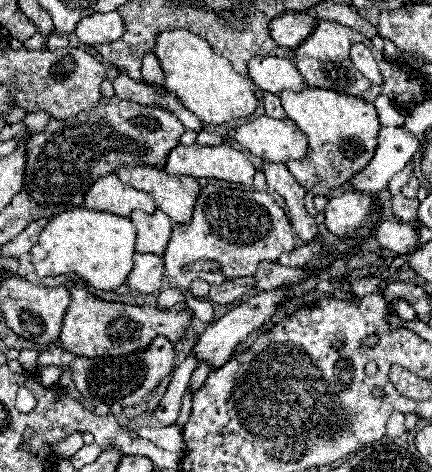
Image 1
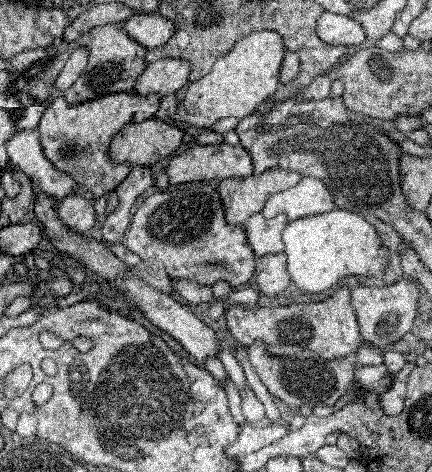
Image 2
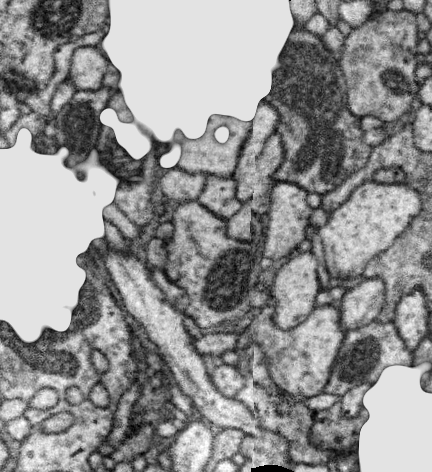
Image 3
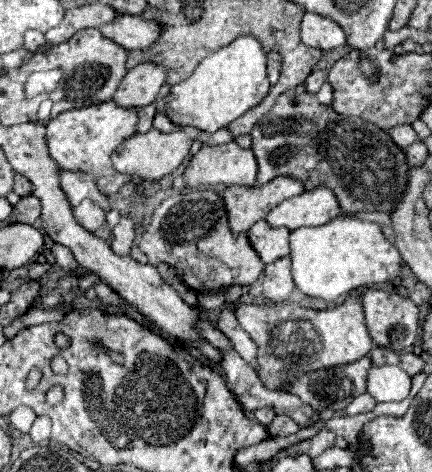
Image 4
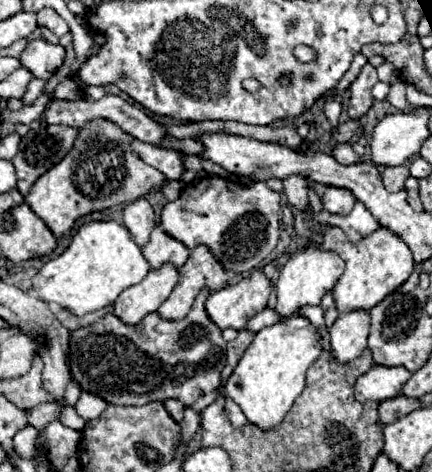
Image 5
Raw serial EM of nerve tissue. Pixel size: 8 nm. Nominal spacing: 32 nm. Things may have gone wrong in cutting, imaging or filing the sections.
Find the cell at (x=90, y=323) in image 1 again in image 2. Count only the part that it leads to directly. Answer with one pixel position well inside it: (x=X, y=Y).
(x=327, y=330)

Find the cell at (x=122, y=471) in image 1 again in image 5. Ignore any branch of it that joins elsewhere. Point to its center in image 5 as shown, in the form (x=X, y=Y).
(x=43, y=58)

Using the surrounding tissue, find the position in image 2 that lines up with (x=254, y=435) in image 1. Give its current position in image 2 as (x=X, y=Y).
(x=166, y=435)

